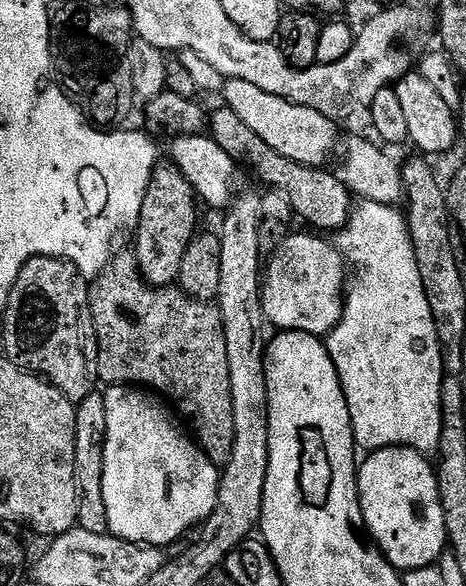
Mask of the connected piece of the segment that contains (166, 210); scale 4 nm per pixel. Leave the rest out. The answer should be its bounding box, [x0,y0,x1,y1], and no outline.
[133,163,200,289]

